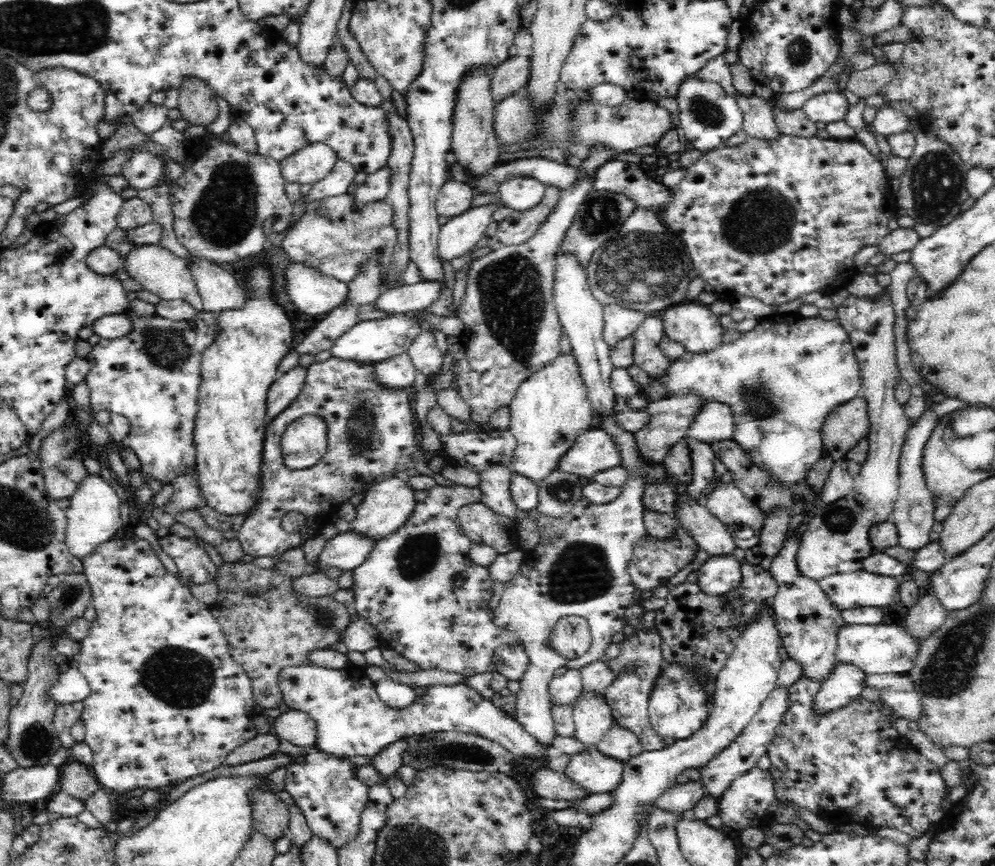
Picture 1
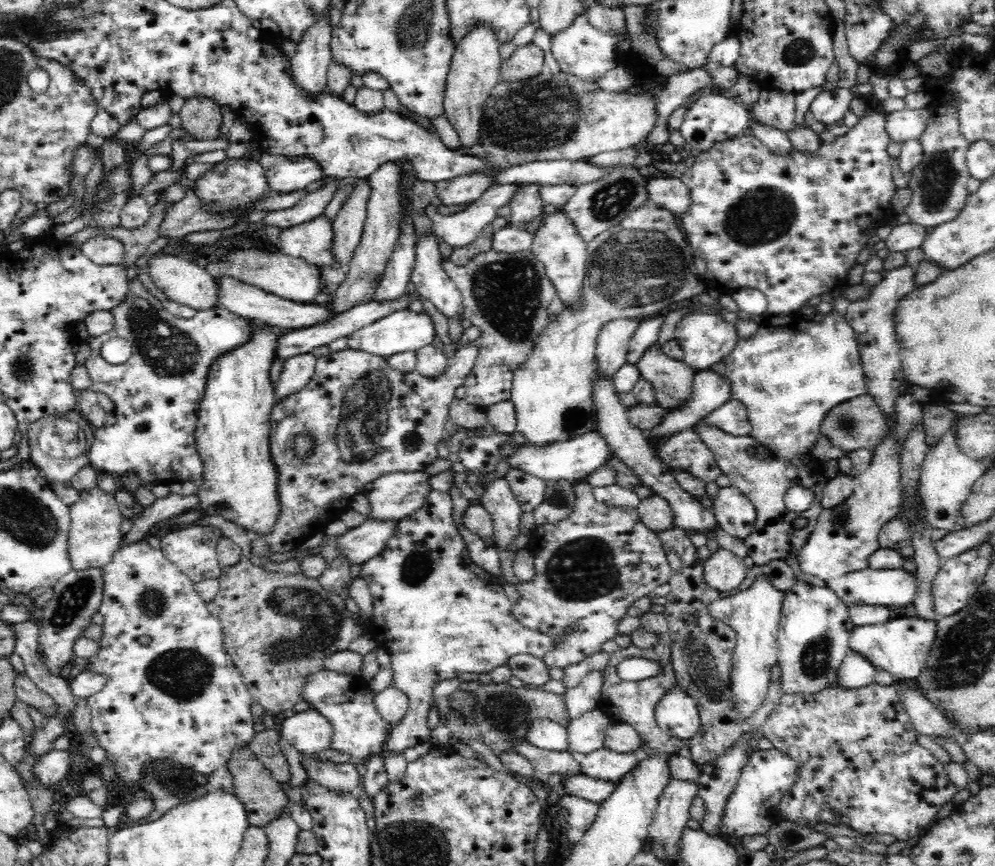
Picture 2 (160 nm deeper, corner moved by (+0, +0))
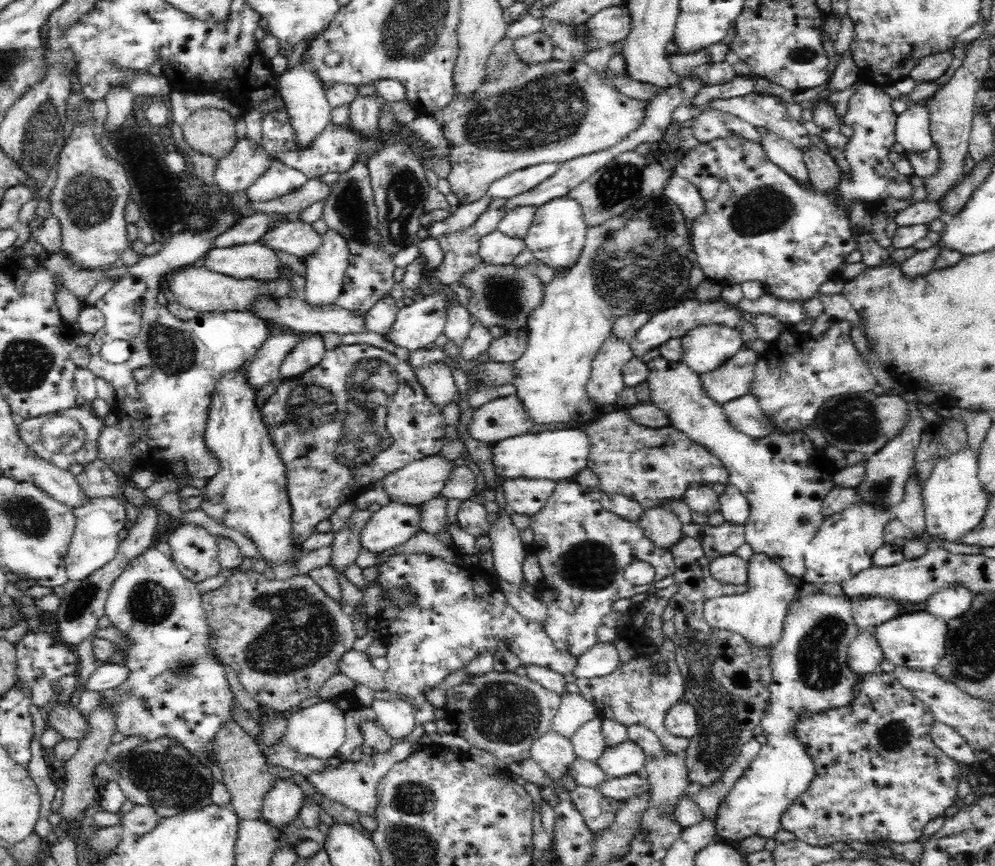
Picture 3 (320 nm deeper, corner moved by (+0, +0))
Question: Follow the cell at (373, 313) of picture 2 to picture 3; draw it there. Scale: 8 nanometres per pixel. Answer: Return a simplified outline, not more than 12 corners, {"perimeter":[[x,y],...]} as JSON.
{"perimeter":[[302,334],[269,336],[248,364],[257,390],[281,380],[282,362]]}

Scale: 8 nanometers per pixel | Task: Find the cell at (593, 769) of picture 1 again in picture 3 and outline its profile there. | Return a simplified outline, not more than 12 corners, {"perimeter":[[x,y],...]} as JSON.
{"perimeter":[[626,739],[596,763],[609,777],[642,773],[646,753]]}

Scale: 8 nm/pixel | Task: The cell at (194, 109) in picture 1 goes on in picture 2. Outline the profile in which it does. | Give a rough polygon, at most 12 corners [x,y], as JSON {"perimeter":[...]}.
{"perimeter":[[186,98],[179,115],[188,141],[218,139],[221,106]]}

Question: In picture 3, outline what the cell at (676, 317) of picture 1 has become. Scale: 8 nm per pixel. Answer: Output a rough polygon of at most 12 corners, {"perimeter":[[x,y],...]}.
{"perimeter":[[702,323],[681,340],[681,362],[700,375],[746,346],[738,329]]}

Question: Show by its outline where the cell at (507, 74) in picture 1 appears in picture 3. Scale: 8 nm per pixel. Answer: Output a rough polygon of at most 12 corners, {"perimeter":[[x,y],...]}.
{"perimeter":[[543,30],[514,41],[518,59],[537,65],[554,59],[552,38]]}

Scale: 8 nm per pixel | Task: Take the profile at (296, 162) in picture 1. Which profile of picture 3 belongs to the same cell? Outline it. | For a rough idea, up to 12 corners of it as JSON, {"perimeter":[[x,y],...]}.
{"perimeter":[[280,161],[247,188],[249,202],[268,202],[309,178]]}

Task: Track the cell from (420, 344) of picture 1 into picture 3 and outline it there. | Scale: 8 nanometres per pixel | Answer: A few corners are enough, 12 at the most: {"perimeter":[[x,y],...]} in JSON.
{"perimeter":[[442,363],[414,369],[426,397],[446,407],[457,395],[451,369]]}

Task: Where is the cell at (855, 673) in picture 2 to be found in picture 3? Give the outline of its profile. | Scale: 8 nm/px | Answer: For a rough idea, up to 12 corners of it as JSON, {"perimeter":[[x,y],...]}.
{"perimeter":[[872,627],[849,644],[848,665],[864,676],[882,673],[884,660]]}

